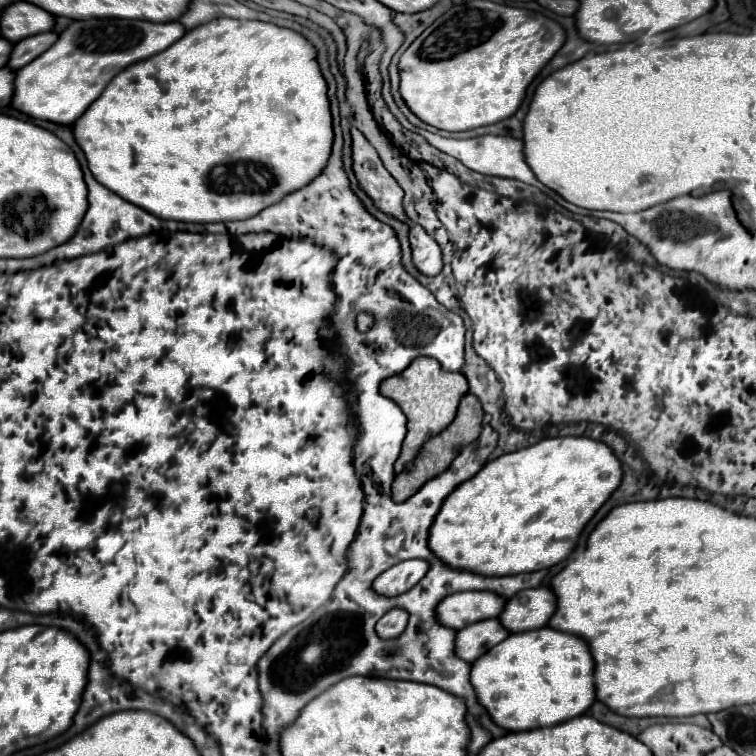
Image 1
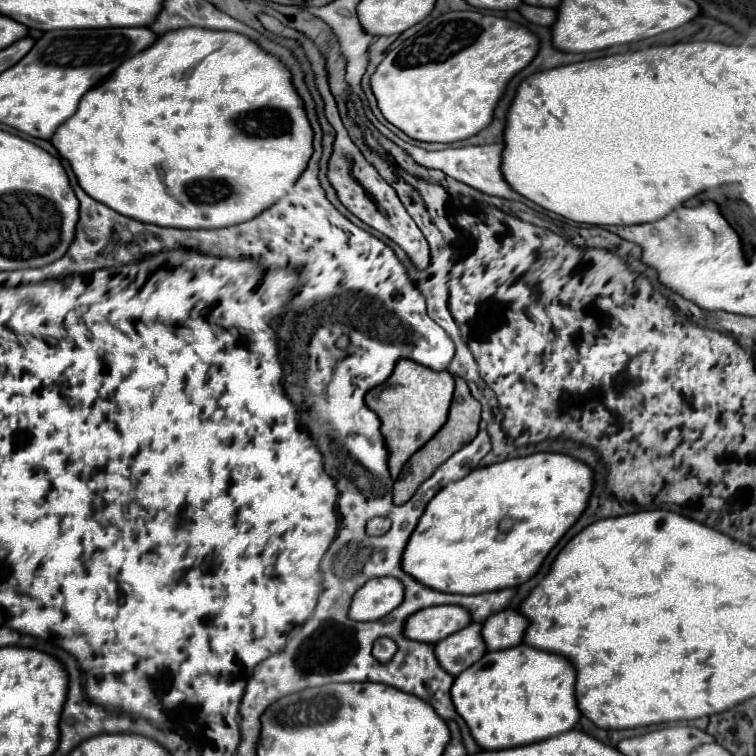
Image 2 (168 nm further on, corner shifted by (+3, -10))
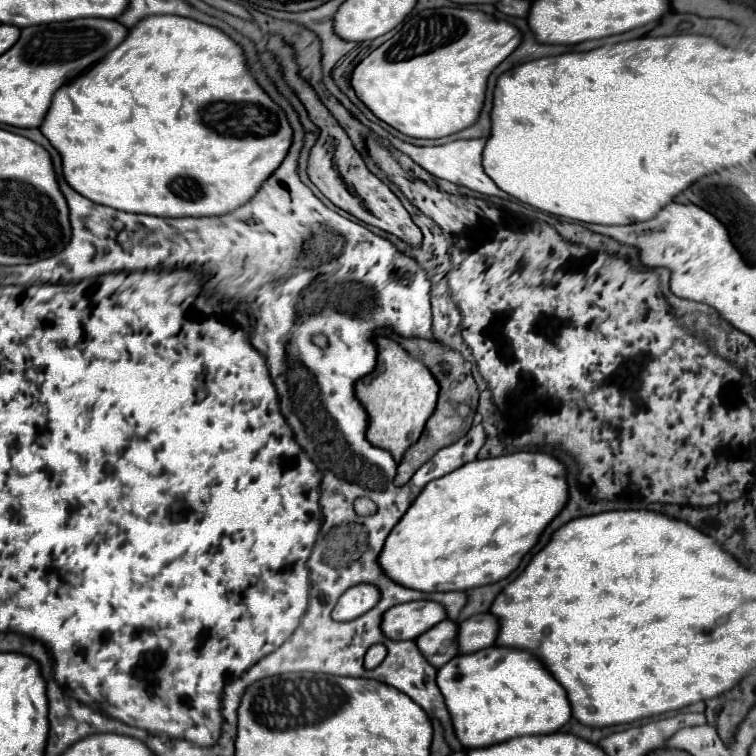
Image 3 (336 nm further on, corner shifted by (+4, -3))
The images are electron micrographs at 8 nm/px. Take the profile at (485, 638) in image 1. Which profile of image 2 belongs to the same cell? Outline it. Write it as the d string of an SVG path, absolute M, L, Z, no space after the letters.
M471 623L463 631L457 631L455 635L439 641L435 653L439 665L447 673L459 675L487 653L487 645L481 635L481 623Z

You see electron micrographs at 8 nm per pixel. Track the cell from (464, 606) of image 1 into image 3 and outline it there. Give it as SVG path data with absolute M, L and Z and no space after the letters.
M406 602L384 612L380 630L390 640L416 640L426 628L432 628L446 618L444 606L438 602Z

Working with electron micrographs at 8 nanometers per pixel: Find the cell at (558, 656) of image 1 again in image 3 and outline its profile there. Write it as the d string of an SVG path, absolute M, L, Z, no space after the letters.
M490 646L472 654L454 656L454 660L446 662L438 670L438 686L452 716L456 738L466 748L484 748L518 736L552 734L562 730L564 724L568 724L572 718L564 688L558 684L558 680L554 680L554 676L550 676L550 672L546 672L544 664L540 664L540 660L526 650Z

